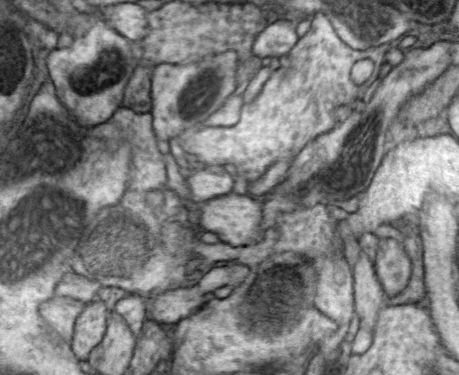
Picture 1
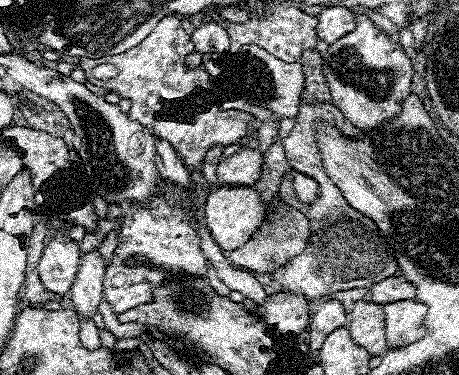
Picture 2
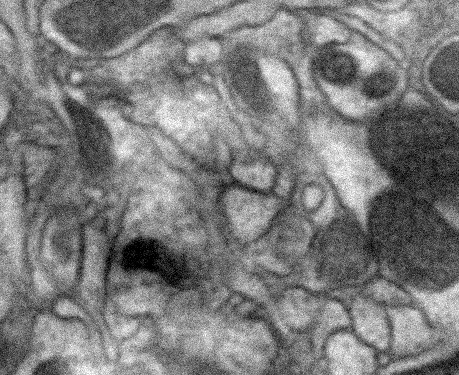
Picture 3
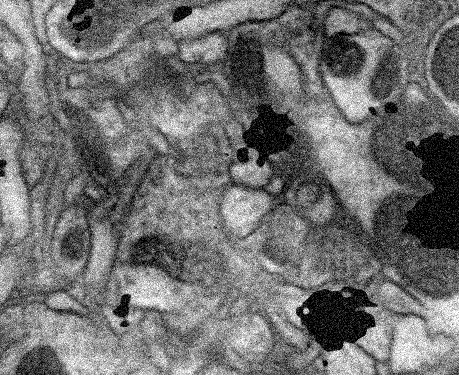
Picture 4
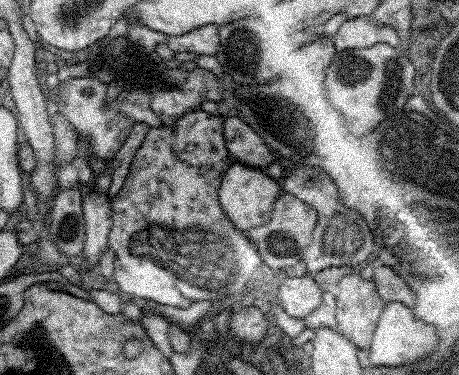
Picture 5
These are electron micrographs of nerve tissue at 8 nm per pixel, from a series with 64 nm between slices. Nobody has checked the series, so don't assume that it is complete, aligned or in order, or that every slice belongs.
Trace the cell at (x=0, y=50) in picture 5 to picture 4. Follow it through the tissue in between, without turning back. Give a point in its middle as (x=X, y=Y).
(x=11, y=52)

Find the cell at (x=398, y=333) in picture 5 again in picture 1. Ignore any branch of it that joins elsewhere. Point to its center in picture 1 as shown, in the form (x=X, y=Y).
(x=61, y=313)

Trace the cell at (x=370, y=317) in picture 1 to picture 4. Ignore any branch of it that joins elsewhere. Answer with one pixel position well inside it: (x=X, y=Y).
(x=103, y=236)

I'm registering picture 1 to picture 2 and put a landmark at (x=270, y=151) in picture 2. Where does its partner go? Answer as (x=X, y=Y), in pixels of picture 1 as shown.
(x=178, y=171)

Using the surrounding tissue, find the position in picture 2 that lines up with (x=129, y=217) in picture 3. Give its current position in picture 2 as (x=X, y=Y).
(x=127, y=230)

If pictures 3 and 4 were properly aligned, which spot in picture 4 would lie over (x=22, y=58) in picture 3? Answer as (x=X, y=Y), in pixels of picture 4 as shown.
(x=26, y=64)

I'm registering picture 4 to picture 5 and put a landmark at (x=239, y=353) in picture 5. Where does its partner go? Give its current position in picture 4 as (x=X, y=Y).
(x=242, y=363)

